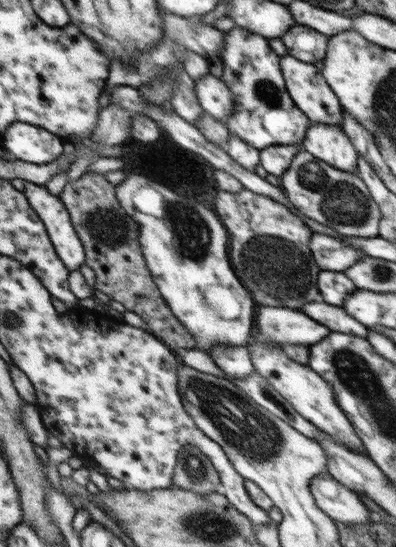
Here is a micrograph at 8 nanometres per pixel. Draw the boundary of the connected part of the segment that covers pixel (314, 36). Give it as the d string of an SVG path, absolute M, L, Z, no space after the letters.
M303 25L288 30L282 43L289 56L309 64L323 61L328 48L324 34Z

